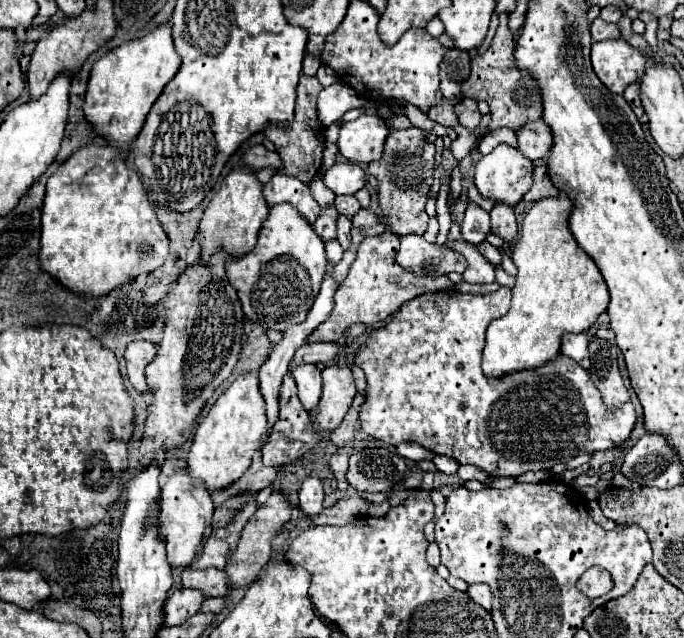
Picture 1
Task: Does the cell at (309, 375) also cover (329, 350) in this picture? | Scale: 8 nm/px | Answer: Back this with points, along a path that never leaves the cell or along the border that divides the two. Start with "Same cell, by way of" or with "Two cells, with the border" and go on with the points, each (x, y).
Two cells, with the border (289, 371), (292, 371), (296, 366), (301, 366), (302, 364), (316, 365)

